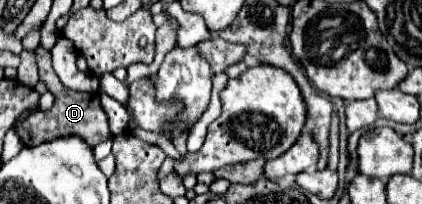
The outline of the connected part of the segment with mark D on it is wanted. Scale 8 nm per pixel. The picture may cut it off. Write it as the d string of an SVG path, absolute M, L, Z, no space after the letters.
M37 47L35 55L37 55L37 65L39 65L39 77L47 85L47 91L53 93L55 101L53 101L53 107L47 113L37 115L39 123L31 123L31 117L27 117L27 121L19 125L21 141L29 147L45 143L45 141L53 141L57 137L65 137L65 135L77 135L91 147L97 147L99 143L107 141L111 137L111 131L109 131L109 121L105 119L105 111L99 103L99 95L97 93L79 93L79 91L67 89L59 81L57 73L51 67L51 53L43 47Z

